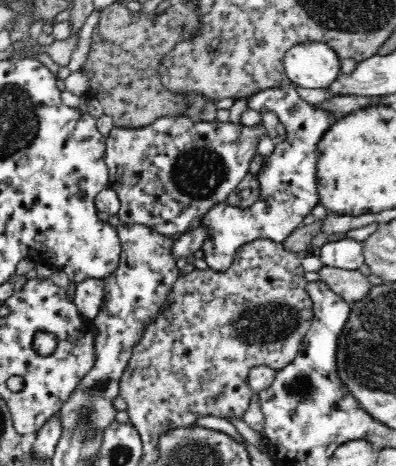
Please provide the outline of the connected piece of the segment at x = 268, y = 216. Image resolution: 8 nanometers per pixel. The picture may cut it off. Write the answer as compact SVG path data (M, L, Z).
M289 84L281 88L269 88L261 90L257 94L253 94L247 98L248 107L255 112L273 112L277 114L281 126L283 126L286 134L285 140L275 144L275 148L271 154L264 156L263 164L257 174L259 181L258 199L248 208L233 207L226 202L215 204L209 212L201 217L201 224L209 226L211 230L209 241L204 245L203 258L209 269L222 271L233 263L235 254L245 244L269 239L275 242L283 243L298 227L303 225L303 219L311 214L312 209L319 204L316 164L319 153L316 152L319 139L323 133L331 126L328 120L328 114L322 112L316 105L311 105L299 97L295 85Z

